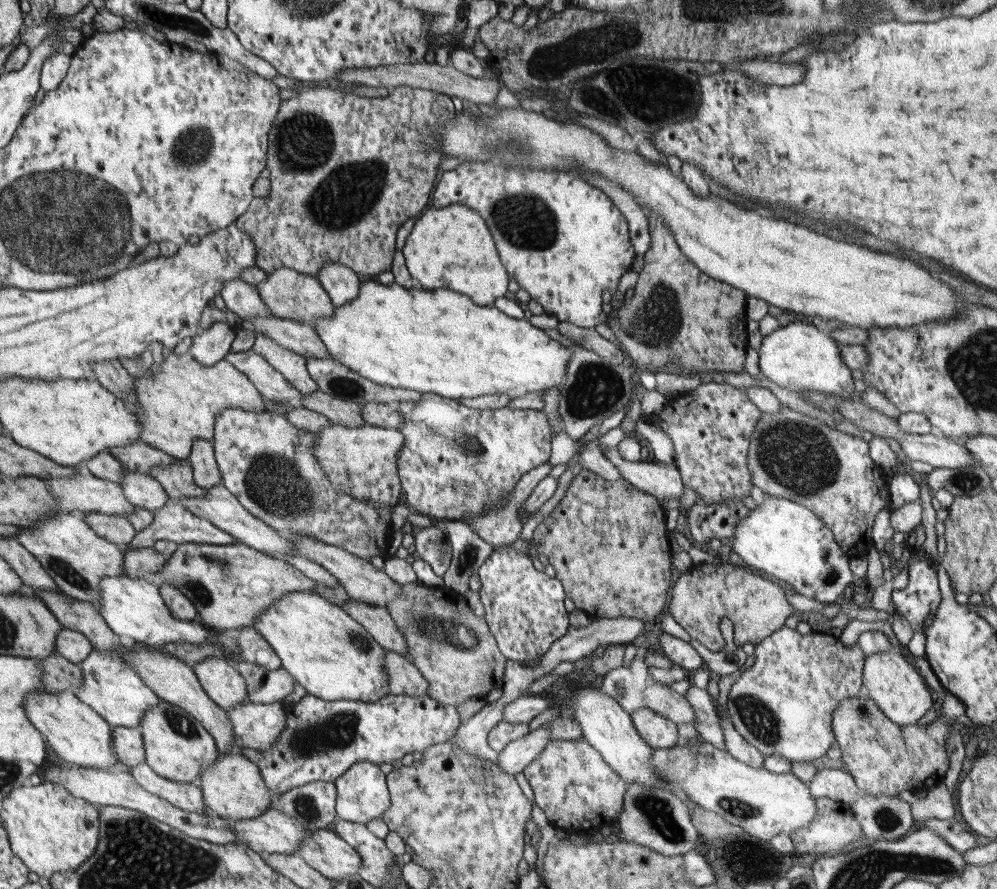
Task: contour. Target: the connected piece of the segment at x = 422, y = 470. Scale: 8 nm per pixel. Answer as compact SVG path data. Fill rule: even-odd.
M423 392L419 402L401 402L395 408L403 416L403 424L397 430L405 436L405 446L397 456L399 480L403 484L401 502L413 512L437 522L463 522L467 516L493 510L493 506L509 496L523 474L545 464L551 454L553 432L543 410L509 410L507 406L479 410L463 406L461 400L431 396L431 392Z

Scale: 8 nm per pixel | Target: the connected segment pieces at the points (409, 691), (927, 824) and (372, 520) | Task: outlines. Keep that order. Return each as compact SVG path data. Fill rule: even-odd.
M387 650L385 670L389 674L389 696L425 696L427 694L427 690L429 690L427 678L423 678L423 674L417 670L417 666L413 662L409 662L405 656Z
M929 818L923 820L925 830L935 830L941 838L945 838L949 842L951 848L955 848L957 852L967 852L969 848L977 846L977 838L973 836L973 832L969 832L965 826L961 826L961 822L955 820L939 820L939 818Z
M225 408L215 422L213 456L221 474L221 486L257 520L273 528L281 538L301 536L343 548L369 562L373 556L391 556L389 538L391 508L375 508L335 492L315 460L315 434L295 428L285 416L273 412L247 412Z

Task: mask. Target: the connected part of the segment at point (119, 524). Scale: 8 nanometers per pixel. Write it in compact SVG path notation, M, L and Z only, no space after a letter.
M85 512L81 514L83 522L103 540L107 540L109 544L117 544L117 546L125 546L133 540L135 530L131 528L131 524L121 518L121 516L113 516L113 514L101 514L101 512Z

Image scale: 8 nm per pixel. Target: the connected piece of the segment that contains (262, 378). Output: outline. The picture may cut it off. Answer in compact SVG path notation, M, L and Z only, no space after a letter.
M253 350L227 354L223 358L225 362L233 364L239 372L247 374L249 380L257 386L263 398L273 402L297 402L303 398L303 392L299 392L295 386L287 384L287 378L275 370L261 354L255 354Z

